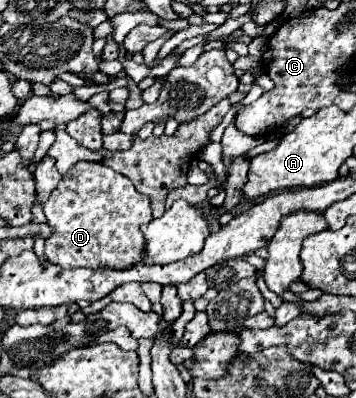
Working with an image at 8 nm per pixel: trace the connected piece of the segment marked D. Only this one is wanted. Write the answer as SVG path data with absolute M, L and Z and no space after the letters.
M82 162L70 176L64 176L58 188L50 194L44 214L50 226L56 228L54 236L46 240L46 256L52 264L60 264L62 268L130 268L138 264L144 248L140 226L152 220L148 196L140 194L126 176L100 162Z

